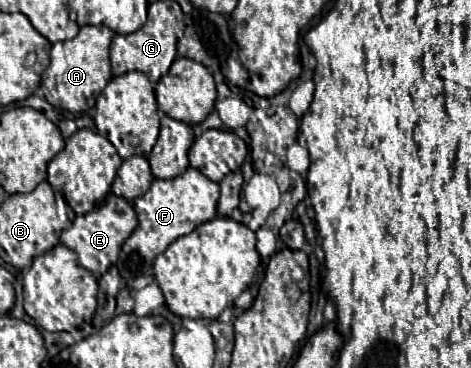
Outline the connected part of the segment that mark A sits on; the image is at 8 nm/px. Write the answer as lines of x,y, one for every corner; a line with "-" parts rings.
82,26
78,36
66,42
58,42
50,50
50,66
42,76
44,98
60,110
86,112
96,104
98,94
106,88
112,78
108,48
114,32
108,26

